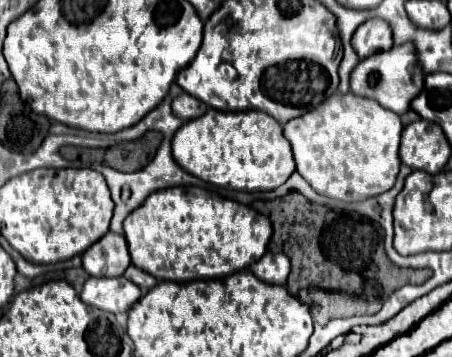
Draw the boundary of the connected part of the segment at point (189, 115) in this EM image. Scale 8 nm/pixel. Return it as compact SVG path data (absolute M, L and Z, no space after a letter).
M185 92L181 96L177 96L175 102L173 102L173 114L179 116L181 120L185 120L185 122L199 118L205 112L207 112L207 106L201 100L197 100L195 96L185 94Z

